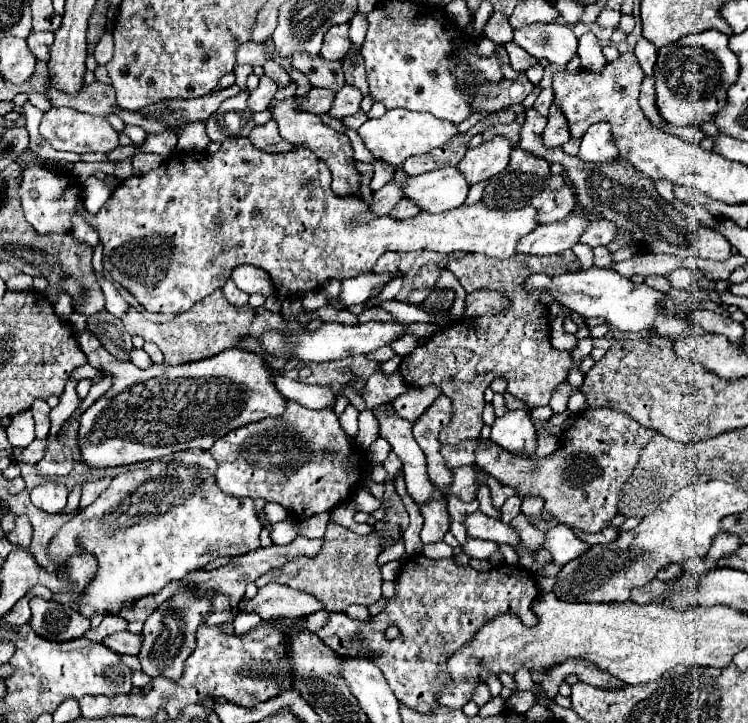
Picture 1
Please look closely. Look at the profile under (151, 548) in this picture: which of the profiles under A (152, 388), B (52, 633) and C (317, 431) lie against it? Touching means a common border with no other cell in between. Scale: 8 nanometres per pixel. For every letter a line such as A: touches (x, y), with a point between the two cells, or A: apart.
A: touches (150, 460)
B: touches (61, 603)
C: touches (219, 486)

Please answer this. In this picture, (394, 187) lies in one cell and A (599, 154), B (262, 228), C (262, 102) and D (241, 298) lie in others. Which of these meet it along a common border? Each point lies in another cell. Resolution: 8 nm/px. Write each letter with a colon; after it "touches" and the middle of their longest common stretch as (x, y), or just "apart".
A: apart
B: touches (375, 214)
C: apart
D: apart

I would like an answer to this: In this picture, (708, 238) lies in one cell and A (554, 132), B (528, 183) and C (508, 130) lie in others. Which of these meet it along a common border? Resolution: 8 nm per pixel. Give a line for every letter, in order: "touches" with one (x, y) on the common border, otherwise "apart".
A: touches (542, 139)
B: touches (534, 154)
C: touches (520, 129)

